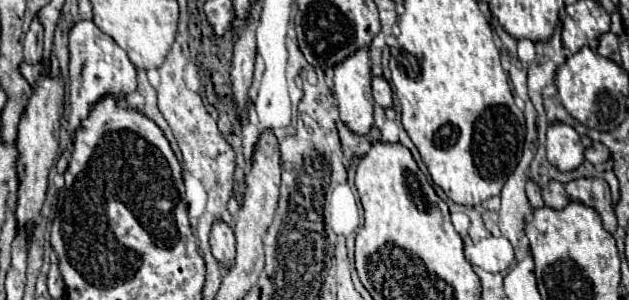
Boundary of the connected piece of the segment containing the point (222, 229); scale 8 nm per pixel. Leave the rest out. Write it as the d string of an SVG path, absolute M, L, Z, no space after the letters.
M215 222L211 230L211 250L223 272L229 272L235 264L235 236L231 226L227 226L225 222Z

